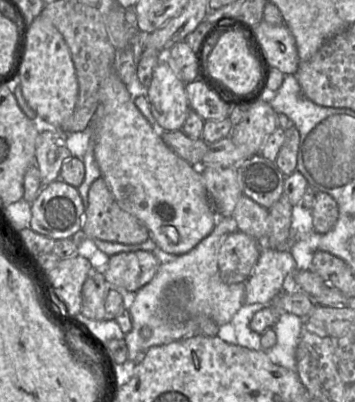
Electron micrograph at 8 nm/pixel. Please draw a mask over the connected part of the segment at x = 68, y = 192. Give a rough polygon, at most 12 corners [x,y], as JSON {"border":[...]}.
{"border":[[60,178],[31,203],[30,228],[54,240],[81,233],[85,207]]}

